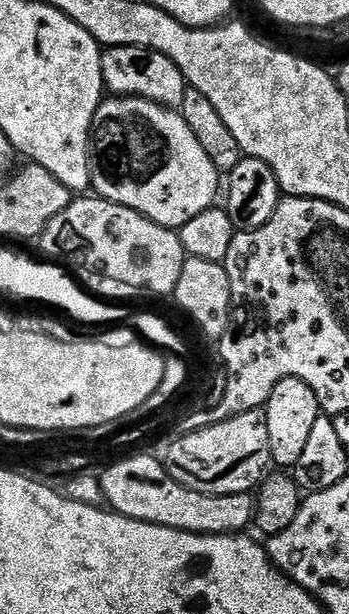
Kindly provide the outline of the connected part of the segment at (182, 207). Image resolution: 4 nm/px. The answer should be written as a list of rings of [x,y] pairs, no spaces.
[[[110,95],[108,98],[102,99],[100,106],[97,107],[93,126],[94,129],[91,133],[91,155],[89,158],[89,178],[92,191],[100,196],[102,200],[110,200],[119,206],[127,206],[131,210],[151,218],[151,222],[174,230],[180,230],[187,222],[191,222],[191,218],[195,218],[195,214],[203,214],[203,210],[214,207],[216,200],[213,199],[216,196],[218,199],[219,196],[219,188],[217,192],[217,179],[219,179],[217,167],[215,162],[211,162],[211,158],[207,158],[207,150],[203,150],[203,146],[199,146],[199,138],[195,138],[195,133],[191,130],[191,126],[187,126],[187,122],[181,116],[180,111],[165,108],[162,104],[144,100],[138,96]]]

